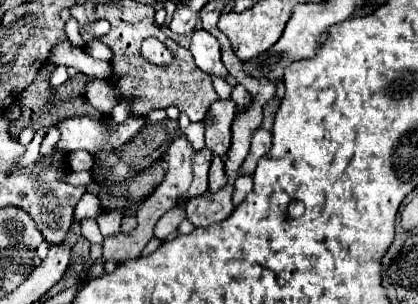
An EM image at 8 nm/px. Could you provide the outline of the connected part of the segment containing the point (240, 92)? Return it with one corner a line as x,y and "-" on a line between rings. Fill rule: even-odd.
240,84
233,88
230,99
235,102
238,111
244,111
248,103
252,103
252,95

